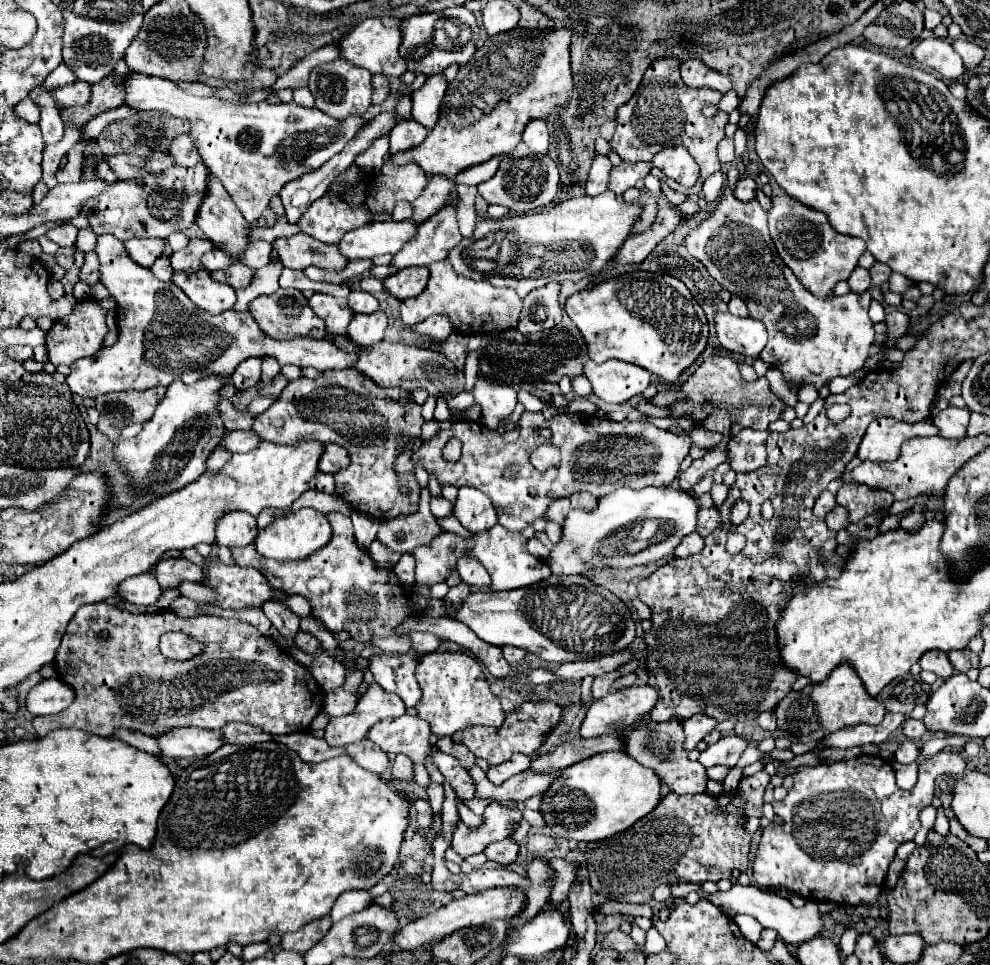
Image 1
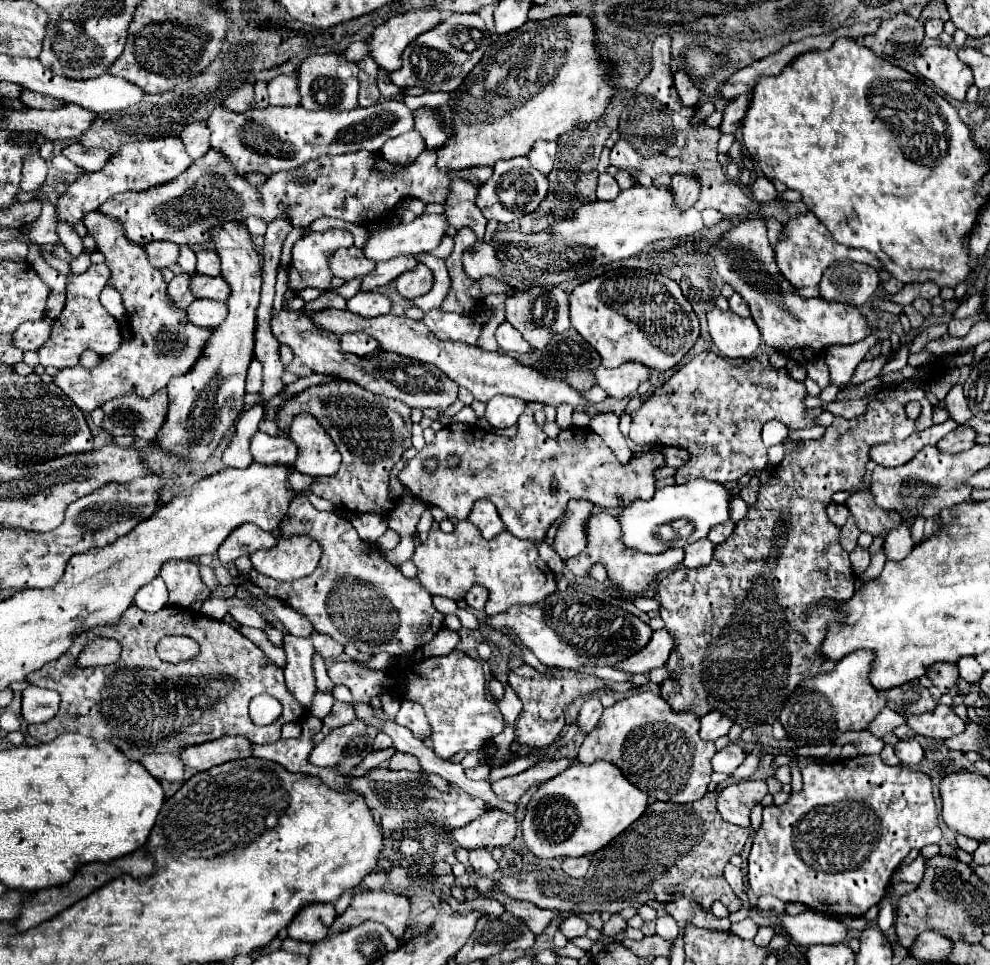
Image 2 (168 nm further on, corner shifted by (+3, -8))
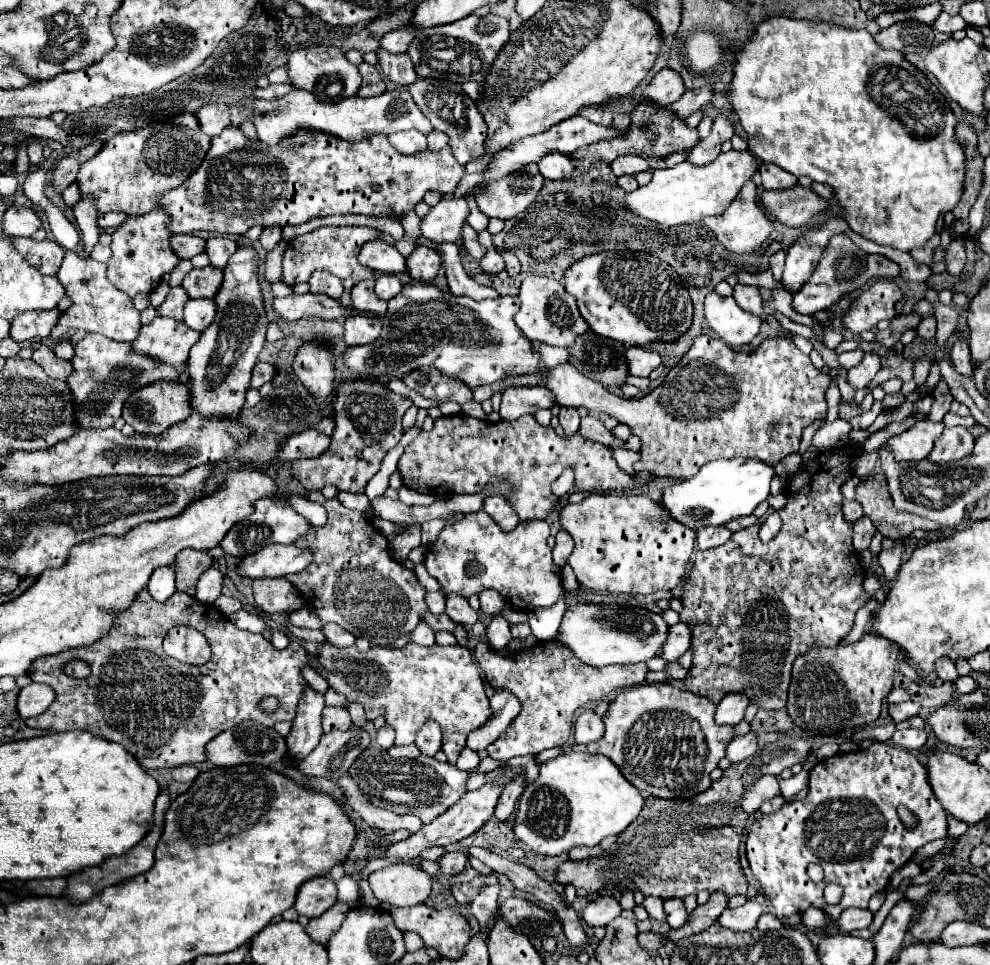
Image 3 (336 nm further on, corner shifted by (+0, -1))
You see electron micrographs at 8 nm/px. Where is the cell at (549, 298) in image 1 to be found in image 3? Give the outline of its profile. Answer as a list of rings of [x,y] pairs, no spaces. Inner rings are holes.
[[[526,276],[522,286],[520,286],[520,312],[516,314],[516,326],[530,338],[542,344],[550,346],[560,346],[560,348],[570,348],[576,340],[576,336],[588,332],[586,320],[580,316],[576,300],[572,294],[566,292],[564,284],[548,278],[548,276]]]

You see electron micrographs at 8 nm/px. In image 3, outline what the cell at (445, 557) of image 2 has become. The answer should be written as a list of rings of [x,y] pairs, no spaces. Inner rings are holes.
[[[480,510],[476,514],[464,514],[462,520],[454,524],[446,524],[436,542],[430,544],[424,566],[448,594],[456,592],[470,598],[472,594],[492,588],[520,610],[550,608],[564,594],[564,588],[560,568],[552,562],[552,550],[546,544],[548,536],[550,526],[546,520],[520,522],[512,532],[504,532]]]

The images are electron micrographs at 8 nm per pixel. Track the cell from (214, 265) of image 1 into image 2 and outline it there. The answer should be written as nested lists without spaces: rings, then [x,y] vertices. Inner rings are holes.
[[[199,251],[197,253],[197,273],[217,277],[221,273],[219,269],[221,267],[219,267],[219,259],[217,259],[215,251]]]

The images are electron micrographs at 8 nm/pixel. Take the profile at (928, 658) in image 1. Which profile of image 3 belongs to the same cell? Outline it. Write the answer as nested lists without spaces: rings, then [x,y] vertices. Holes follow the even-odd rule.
[[[938,660],[936,662],[936,672],[938,672],[938,678],[940,680],[958,680],[958,670],[956,670],[956,664],[952,660]]]

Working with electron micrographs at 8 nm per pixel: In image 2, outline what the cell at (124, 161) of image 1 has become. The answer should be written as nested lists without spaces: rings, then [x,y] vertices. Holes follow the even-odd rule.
[[[73,143],[63,149],[63,155],[71,159],[75,165],[79,165],[85,171],[101,171],[103,163],[111,159],[111,153],[97,147],[85,147],[81,143]]]

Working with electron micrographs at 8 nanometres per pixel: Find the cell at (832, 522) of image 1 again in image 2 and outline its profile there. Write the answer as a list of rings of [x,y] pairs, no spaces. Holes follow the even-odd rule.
[[[849,517],[847,523],[841,527],[841,533],[839,533],[841,547],[843,547],[845,551],[853,551],[853,549],[857,549],[857,537],[859,537],[859,533],[861,533],[861,531],[857,529],[855,519]]]

